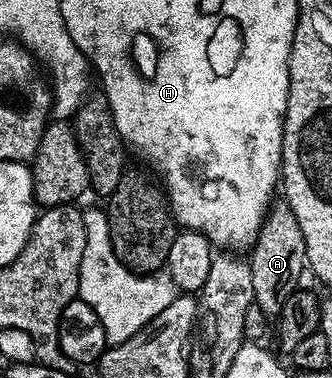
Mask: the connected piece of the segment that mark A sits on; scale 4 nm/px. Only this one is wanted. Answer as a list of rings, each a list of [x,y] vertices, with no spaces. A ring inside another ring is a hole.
[[[271,202],[258,239],[249,248],[248,262],[252,269],[252,289],[256,306],[268,317],[281,316],[284,304],[299,290],[301,283],[298,282],[302,279],[302,270],[305,272],[308,267],[304,233],[300,233],[300,221],[296,221],[296,213],[292,213],[289,203]]]

